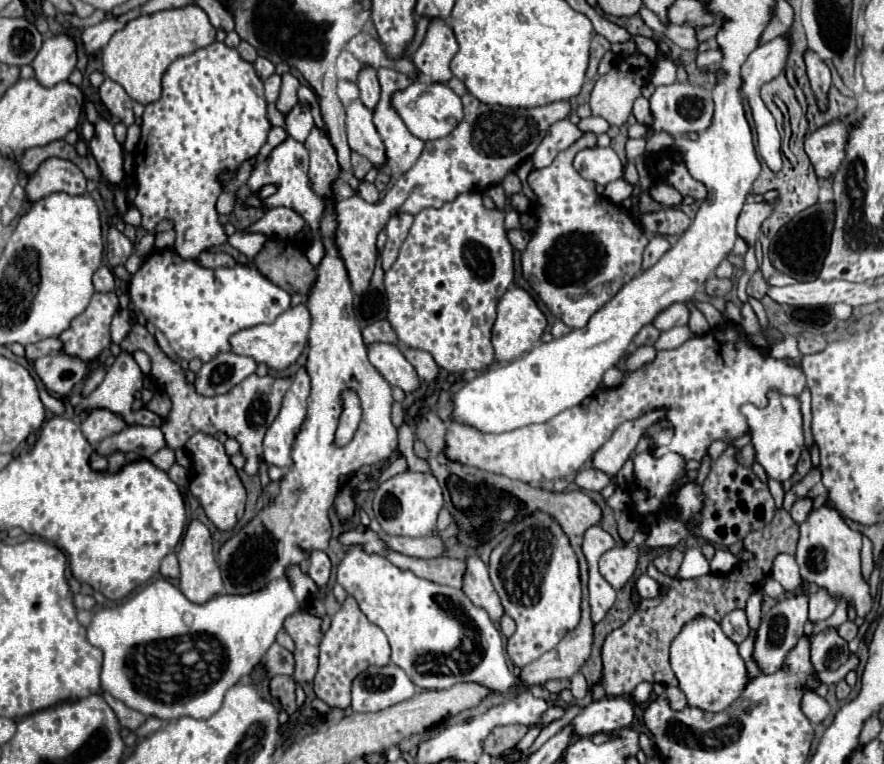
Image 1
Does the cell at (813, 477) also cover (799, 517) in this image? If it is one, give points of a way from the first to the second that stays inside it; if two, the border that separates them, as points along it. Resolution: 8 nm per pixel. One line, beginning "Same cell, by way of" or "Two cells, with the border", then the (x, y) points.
Two cells, with the border (790, 512), (791, 508), (795, 505), (796, 501), (799, 501), (800, 499), (807, 497)

